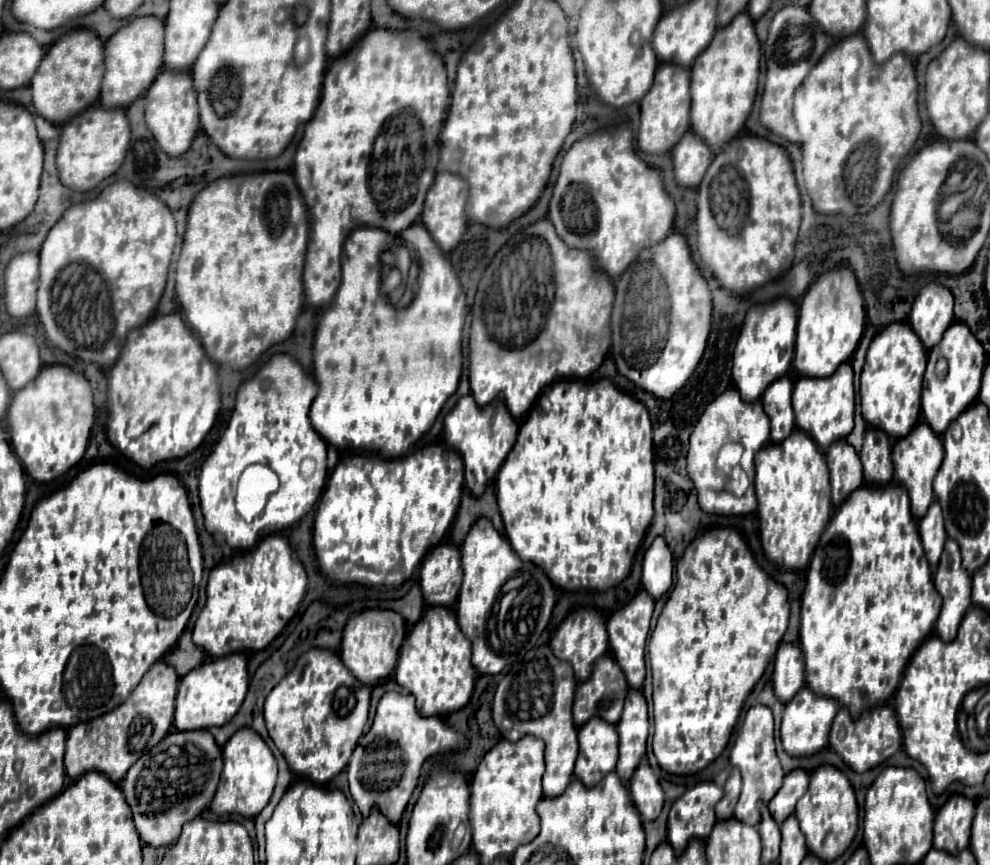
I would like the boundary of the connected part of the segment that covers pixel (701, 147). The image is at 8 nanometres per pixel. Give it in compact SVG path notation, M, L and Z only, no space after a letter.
M692 131L680 139L680 143L672 149L672 163L674 163L674 181L680 187L696 189L712 163L714 153L706 143L700 143Z

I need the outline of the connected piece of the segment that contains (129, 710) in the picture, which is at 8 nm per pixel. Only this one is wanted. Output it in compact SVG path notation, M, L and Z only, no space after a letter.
M158 661L142 677L130 697L114 711L94 719L92 723L78 723L68 731L64 765L68 777L76 779L88 771L104 773L112 783L120 783L128 773L136 757L150 751L160 739L164 739L174 719L174 699L178 693L178 675L174 667Z

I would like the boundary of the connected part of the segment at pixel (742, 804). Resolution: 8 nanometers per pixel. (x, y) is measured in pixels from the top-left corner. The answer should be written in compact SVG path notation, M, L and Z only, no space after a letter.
M756 705L746 713L742 729L738 731L734 747L730 751L730 765L740 769L740 773L742 773L742 793L736 803L734 817L740 819L742 823L756 827L760 823L760 803L768 805L784 781L784 771L780 767L780 761L778 761L776 749L774 749L772 711L768 707Z

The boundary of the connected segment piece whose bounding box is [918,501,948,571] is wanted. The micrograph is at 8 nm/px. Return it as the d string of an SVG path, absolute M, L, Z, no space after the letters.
M934 501L928 509L928 513L920 519L918 523L918 531L920 531L920 539L928 557L928 563L932 567L932 571L938 567L940 555L942 555L942 547L948 539L946 531L944 531L944 519L942 519L942 509L940 505Z

